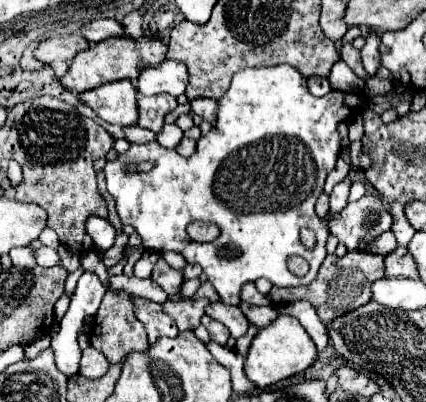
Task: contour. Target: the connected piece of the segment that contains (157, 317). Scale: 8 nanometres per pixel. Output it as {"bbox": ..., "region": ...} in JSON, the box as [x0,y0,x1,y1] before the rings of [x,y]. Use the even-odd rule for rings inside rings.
{"bbox":[133,298,179,344],"region":[[[135,298],[133,302],[135,302],[135,316],[143,320],[143,326],[147,330],[151,344],[155,344],[163,336],[175,338],[179,334],[179,330],[175,328],[175,322],[171,320],[171,316],[163,312],[161,304],[149,302],[145,298]]]}

